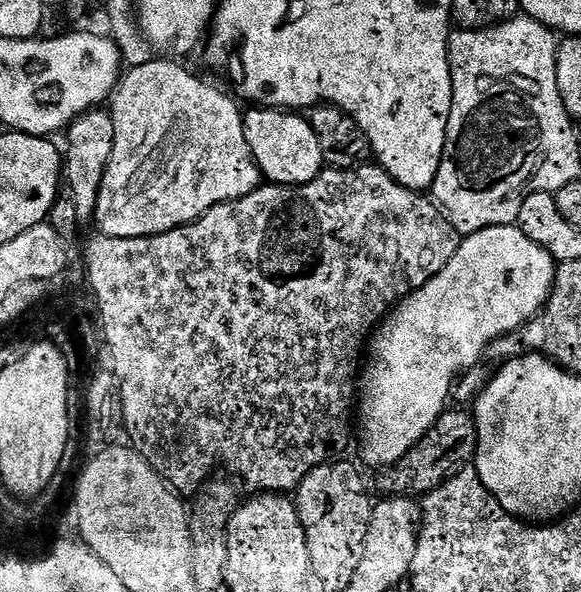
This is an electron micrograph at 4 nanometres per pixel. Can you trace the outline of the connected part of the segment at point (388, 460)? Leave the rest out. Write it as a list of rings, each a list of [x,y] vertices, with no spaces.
[[[517,225],[488,227],[475,234],[463,237],[461,241],[459,241],[456,256],[452,256],[452,260],[448,260],[446,267],[436,276],[432,276],[432,280],[428,280],[428,284],[424,284],[419,290],[412,291],[407,298],[402,299],[402,301],[382,319],[380,325],[372,335],[372,349],[369,351],[368,357],[364,362],[364,378],[367,378],[366,391],[364,391],[363,394],[361,391],[360,394],[363,460],[370,466],[382,466],[381,468],[389,468],[393,466],[395,462],[399,462],[400,459],[434,427],[438,417],[442,415],[443,410],[447,409],[448,403],[451,401],[455,382],[457,382],[466,371],[475,369],[475,367],[481,363],[478,361],[481,360],[482,353],[484,353],[489,346],[491,349],[492,344],[497,343],[498,339],[505,338],[508,334],[513,334],[514,331],[519,330],[524,323],[538,315],[539,310],[546,305],[546,302],[550,298],[550,290],[554,287],[555,277],[556,263],[554,257],[548,252],[544,252],[544,248],[540,248],[540,244],[532,244],[532,240],[528,240],[528,236],[524,236],[524,232],[520,232]]]

